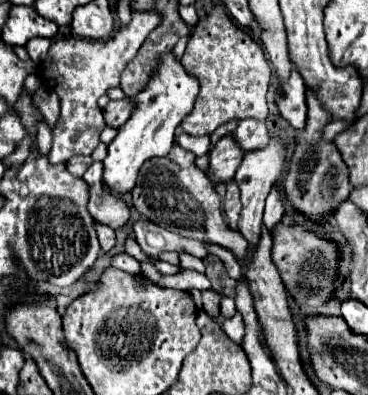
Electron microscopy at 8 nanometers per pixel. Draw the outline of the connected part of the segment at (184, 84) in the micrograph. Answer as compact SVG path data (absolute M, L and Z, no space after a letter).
M171 51L161 55L161 63L157 71L151 75L149 83L141 93L133 97L133 115L117 131L117 137L107 147L107 157L103 161L105 165L103 179L111 191L119 191L119 193L131 191L137 173L147 159L169 155L175 141L173 137L175 129L191 113L197 93L199 93L199 81L195 79L195 75L187 73L187 69Z

